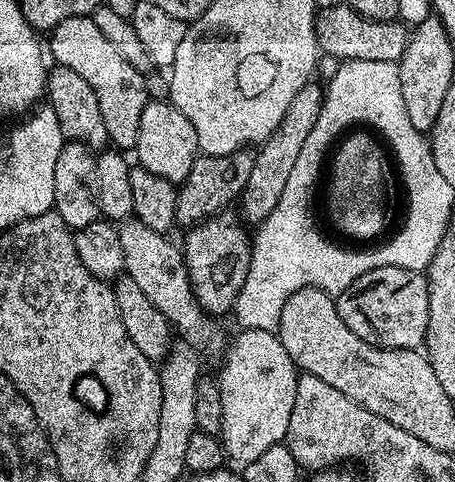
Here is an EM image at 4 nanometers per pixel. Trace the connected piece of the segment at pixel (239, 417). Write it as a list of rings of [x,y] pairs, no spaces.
[[[256,329],[239,331],[235,342],[226,346],[221,360],[223,370],[217,373],[217,380],[221,407],[225,411],[221,434],[223,451],[230,460],[232,457],[238,463],[246,463],[286,438],[293,399],[297,399],[299,373],[278,336]]]

